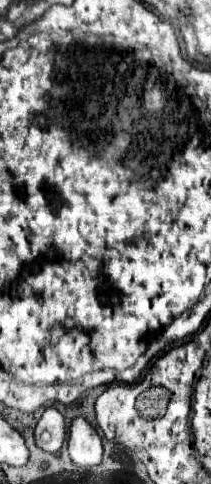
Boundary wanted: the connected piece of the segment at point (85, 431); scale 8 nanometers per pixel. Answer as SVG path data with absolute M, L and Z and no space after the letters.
M75 418L71 422L69 456L81 468L91 468L101 462L103 456L101 438L85 418Z

